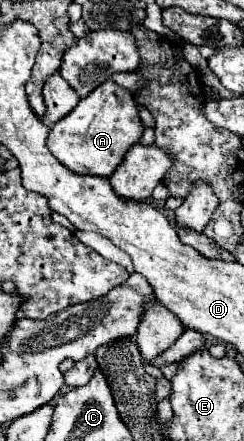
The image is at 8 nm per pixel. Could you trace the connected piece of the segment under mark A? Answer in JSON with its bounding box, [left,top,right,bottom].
[47,80,143,178]

